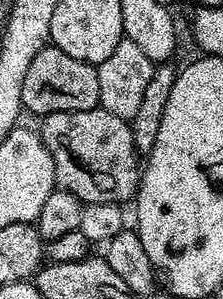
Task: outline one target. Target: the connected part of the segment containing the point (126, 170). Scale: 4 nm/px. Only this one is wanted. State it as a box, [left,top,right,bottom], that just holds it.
[38,108,142,203]

